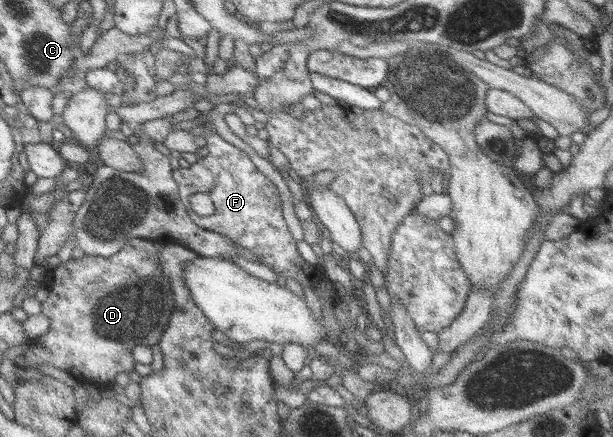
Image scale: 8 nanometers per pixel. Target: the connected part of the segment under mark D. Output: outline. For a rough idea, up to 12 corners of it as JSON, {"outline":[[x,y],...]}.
{"outline":[[161,244],[49,270],[27,361],[103,388],[173,313]]}

